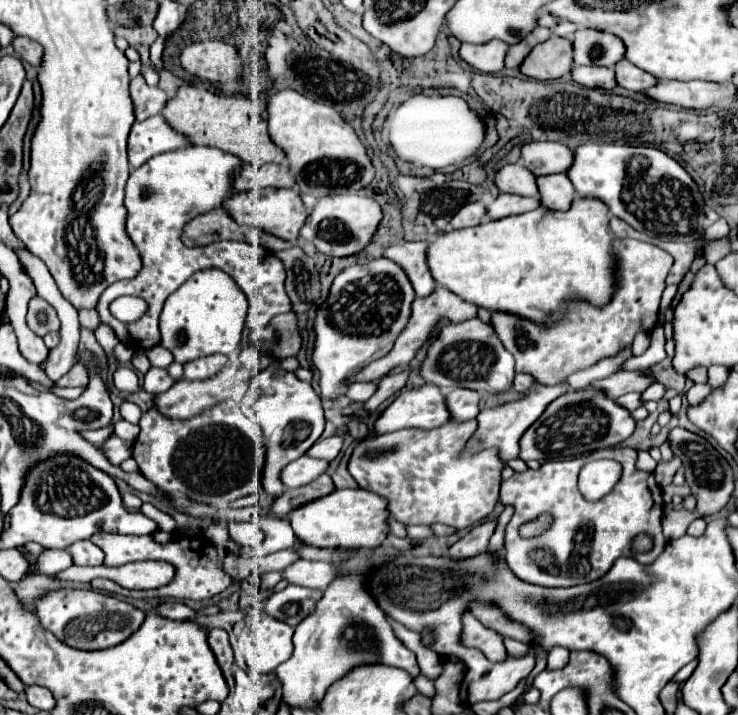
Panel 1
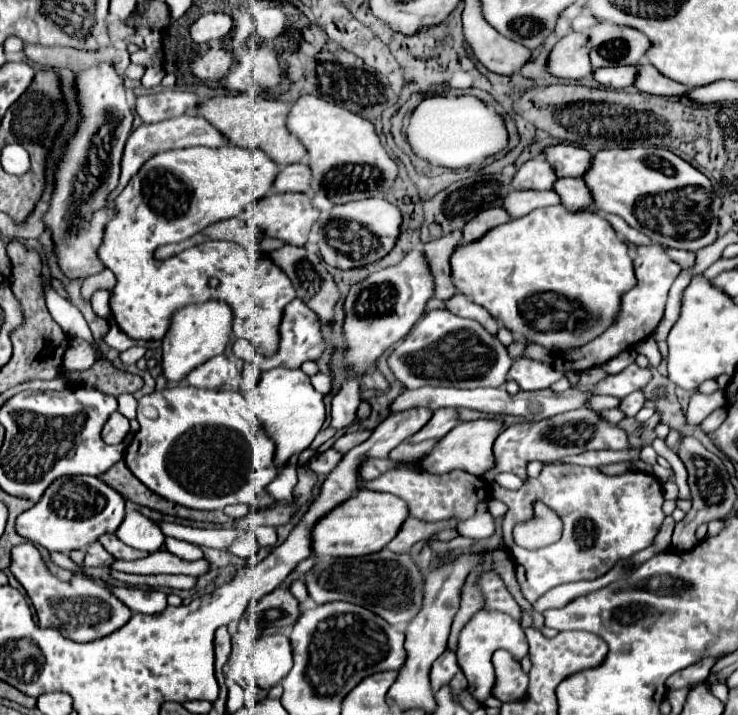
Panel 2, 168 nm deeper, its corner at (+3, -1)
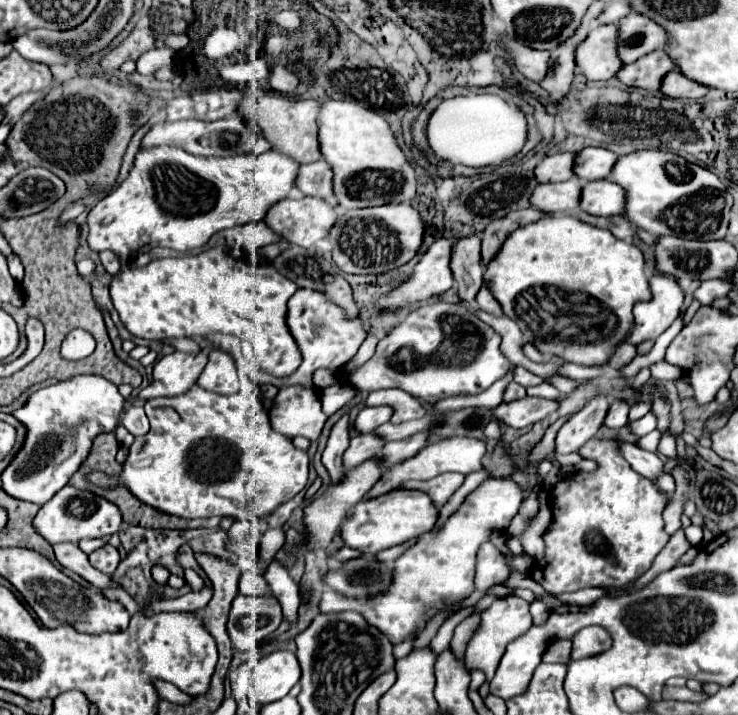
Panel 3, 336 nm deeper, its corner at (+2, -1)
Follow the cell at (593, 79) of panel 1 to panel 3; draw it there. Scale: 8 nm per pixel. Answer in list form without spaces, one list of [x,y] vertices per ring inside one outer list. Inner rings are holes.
[[[655,50],[643,58],[639,58],[633,64],[627,64],[621,68],[621,72],[617,74],[617,78],[625,84],[625,86],[633,86],[633,88],[643,88],[643,90],[659,90],[661,82],[665,78],[665,74],[669,74],[671,70],[675,70],[675,62],[669,54],[665,54],[665,50]]]

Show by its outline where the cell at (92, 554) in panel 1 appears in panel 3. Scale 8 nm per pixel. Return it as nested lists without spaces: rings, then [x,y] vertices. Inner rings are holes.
[[[105,544],[103,548],[99,548],[99,550],[95,550],[95,552],[89,554],[89,562],[91,562],[91,566],[95,566],[99,572],[111,576],[111,574],[115,572],[117,564],[119,564],[119,552],[117,552],[117,548],[113,548],[111,544]]]

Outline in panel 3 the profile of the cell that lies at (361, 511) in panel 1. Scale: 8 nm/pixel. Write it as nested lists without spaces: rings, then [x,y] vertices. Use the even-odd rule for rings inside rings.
[[[393,490],[385,496],[363,500],[353,508],[353,514],[343,522],[341,536],[343,542],[351,548],[357,548],[365,554],[377,554],[385,548],[399,546],[403,542],[409,542],[411,538],[421,536],[423,532],[429,532],[439,518],[439,510],[435,510],[435,504],[427,494],[421,490]]]

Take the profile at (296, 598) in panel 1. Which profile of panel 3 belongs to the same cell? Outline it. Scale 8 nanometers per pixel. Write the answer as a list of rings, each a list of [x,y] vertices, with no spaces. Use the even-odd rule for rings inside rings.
[[[237,594],[231,602],[229,618],[227,618],[227,634],[233,646],[241,652],[251,650],[253,644],[269,636],[281,624],[281,606],[279,602],[269,598],[253,598]]]

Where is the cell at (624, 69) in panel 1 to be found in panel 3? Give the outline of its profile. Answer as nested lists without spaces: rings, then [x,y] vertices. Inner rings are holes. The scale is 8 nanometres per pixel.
[[[669,72],[663,78],[661,90],[669,98],[691,98],[691,100],[697,100],[697,98],[705,96],[709,88],[699,84],[699,82],[695,82],[695,80],[689,80],[681,72]]]

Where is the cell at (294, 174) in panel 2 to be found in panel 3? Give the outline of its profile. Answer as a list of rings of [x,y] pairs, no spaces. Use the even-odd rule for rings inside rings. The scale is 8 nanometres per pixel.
[[[319,160],[315,164],[303,164],[299,178],[297,178],[297,188],[303,194],[309,196],[319,196],[323,200],[333,196],[333,186],[331,186],[331,166],[327,166],[325,160]]]

